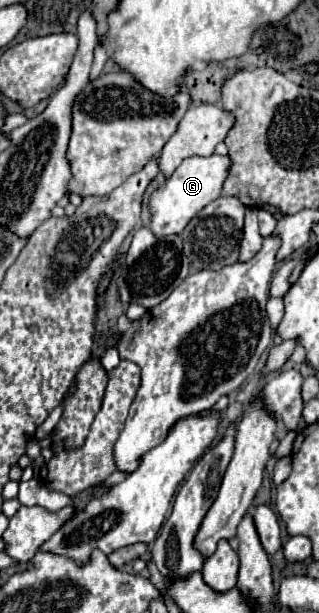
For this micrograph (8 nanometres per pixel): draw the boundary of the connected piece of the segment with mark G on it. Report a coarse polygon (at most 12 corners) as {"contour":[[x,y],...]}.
{"contour":[[230,155],[190,157],[150,197],[158,237],[220,197]]}

